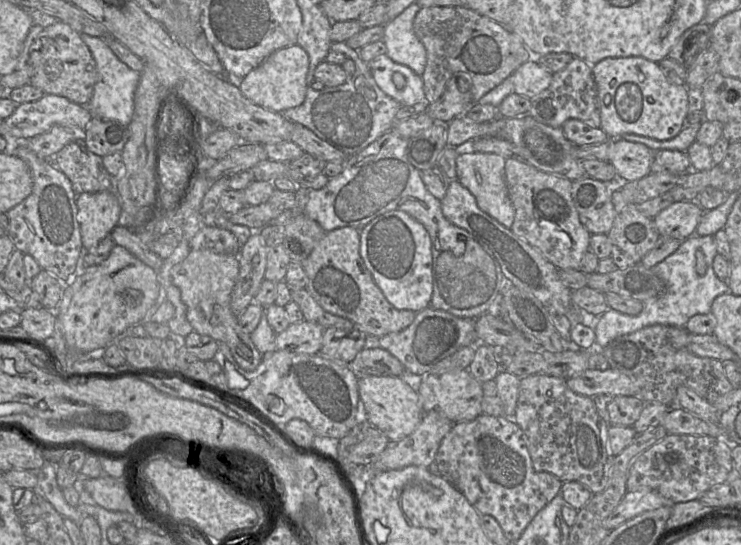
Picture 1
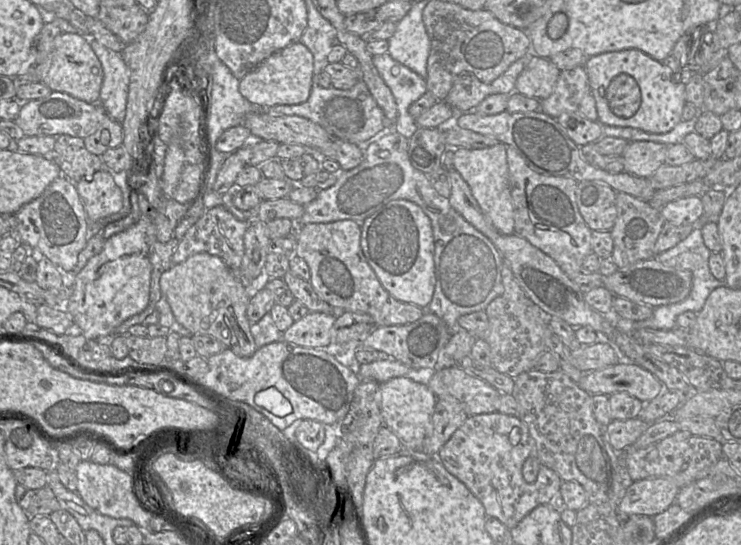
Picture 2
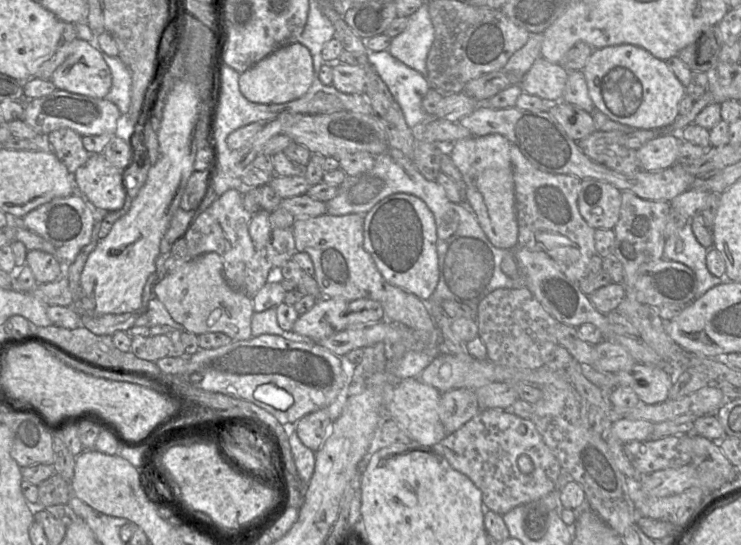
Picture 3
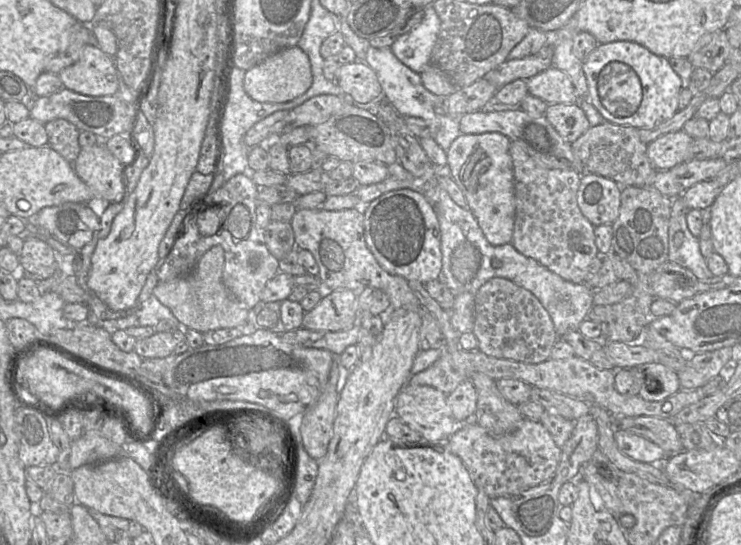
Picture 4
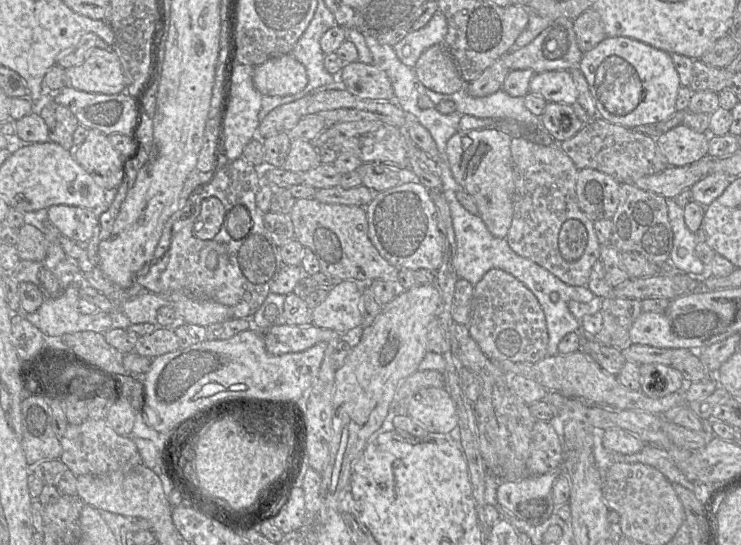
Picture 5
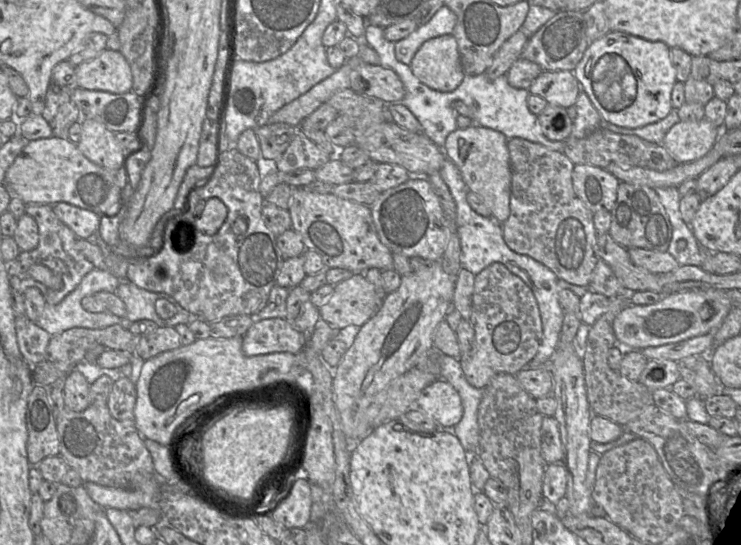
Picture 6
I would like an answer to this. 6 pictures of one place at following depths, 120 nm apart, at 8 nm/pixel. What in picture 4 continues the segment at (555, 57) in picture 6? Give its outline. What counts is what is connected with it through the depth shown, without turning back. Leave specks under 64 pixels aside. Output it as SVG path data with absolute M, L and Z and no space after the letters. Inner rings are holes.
M548 35L548 43L536 54L527 56L522 59L507 59L505 62L497 66L495 69L488 72L484 78L488 80L497 88L501 88L506 84L509 84L517 79L528 80L529 78L541 73L542 71L550 68L554 55L554 47L550 43L550 35Z

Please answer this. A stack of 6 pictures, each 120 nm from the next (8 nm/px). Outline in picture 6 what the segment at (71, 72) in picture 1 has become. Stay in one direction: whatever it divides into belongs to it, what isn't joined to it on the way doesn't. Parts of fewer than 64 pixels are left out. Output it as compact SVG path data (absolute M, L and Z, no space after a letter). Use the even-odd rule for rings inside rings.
M104 49L96 57L75 67L77 87L122 94L132 91L130 65L120 51Z

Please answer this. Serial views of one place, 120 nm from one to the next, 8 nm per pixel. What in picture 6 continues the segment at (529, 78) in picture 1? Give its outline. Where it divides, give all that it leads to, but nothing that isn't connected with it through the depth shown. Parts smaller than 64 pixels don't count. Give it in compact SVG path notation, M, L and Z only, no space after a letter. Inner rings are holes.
M543 71L529 91L552 106L568 108L576 104L581 86L572 71Z

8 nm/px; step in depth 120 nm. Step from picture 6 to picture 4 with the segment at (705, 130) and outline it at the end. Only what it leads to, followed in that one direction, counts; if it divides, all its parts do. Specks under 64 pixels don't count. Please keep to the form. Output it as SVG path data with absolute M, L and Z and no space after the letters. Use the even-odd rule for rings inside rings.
M683 129L664 134L648 144L647 156L656 170L669 170L689 161L693 140Z

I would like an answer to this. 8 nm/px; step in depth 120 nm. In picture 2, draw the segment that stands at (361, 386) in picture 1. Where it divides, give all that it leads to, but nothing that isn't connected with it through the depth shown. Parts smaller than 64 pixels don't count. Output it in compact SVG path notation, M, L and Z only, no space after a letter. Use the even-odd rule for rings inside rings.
M404 376L391 378L379 384L379 406L382 423L400 440L405 450L420 450L429 434L437 397L427 385Z

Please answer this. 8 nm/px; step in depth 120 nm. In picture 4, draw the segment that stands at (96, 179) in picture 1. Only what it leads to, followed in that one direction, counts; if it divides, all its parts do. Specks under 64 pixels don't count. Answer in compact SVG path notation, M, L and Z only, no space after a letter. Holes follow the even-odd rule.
M55 119L45 124L48 145L67 162L73 164L79 155L78 142L80 130L66 119Z

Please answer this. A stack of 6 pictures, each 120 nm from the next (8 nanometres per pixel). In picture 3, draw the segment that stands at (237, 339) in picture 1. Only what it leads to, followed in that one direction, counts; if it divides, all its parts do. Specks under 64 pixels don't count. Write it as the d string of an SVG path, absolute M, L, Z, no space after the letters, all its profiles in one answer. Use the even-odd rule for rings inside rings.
M215 252L202 254L173 272L167 273L154 287L174 321L195 335L222 332L232 341L248 340L254 313L252 297L233 289L223 276L223 260Z

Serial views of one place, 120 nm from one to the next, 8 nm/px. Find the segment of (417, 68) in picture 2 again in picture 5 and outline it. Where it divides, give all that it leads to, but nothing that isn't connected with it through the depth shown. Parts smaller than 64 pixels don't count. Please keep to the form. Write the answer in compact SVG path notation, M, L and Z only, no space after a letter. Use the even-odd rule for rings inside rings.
M438 9L423 28L419 30L409 30L407 35L392 47L398 59L404 65L414 68L421 54L426 49L435 44L444 42L447 32L448 24L446 17ZM405 45L411 47L409 57L405 57L402 53L402 49Z

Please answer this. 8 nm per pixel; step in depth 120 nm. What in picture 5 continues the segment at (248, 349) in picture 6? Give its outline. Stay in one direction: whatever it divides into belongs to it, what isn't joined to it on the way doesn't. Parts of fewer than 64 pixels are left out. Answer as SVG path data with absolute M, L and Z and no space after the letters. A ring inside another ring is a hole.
M313 324L277 325L263 333L266 351L272 355L304 351L319 342L327 343L339 336L333 330L320 328Z

